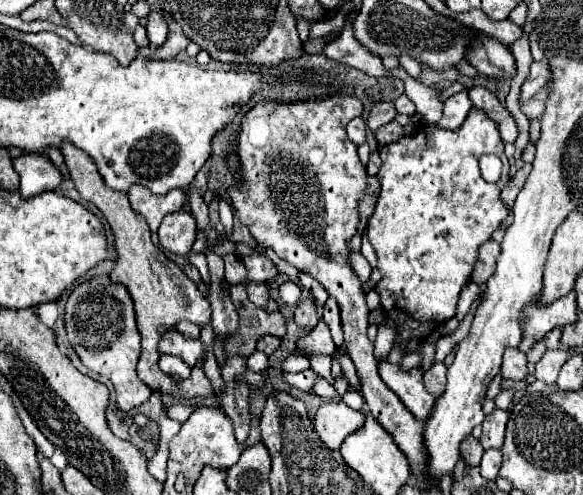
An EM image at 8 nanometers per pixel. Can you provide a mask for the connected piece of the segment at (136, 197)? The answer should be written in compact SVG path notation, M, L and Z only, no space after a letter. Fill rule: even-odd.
M133 185L127 195L129 195L133 211L137 211L139 215L145 217L145 221L153 233L159 229L163 217L167 213L183 209L183 203L187 199L187 195L179 193L179 189L173 189L171 193L167 193L163 197L155 197L153 193L147 193L147 189L143 189L141 185Z

